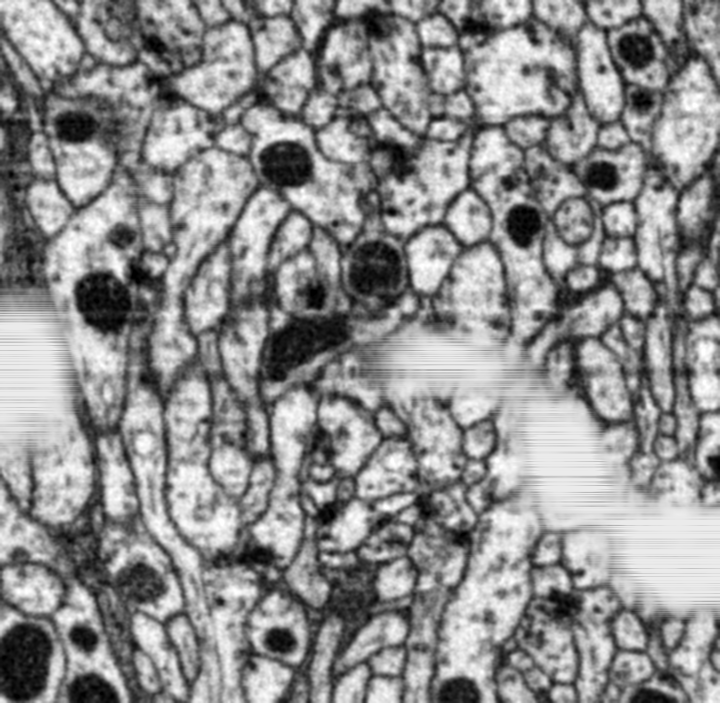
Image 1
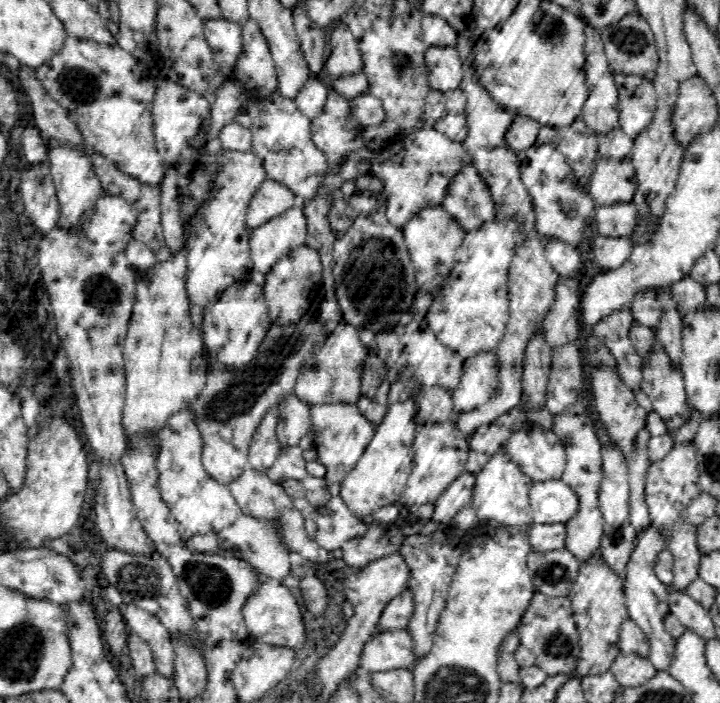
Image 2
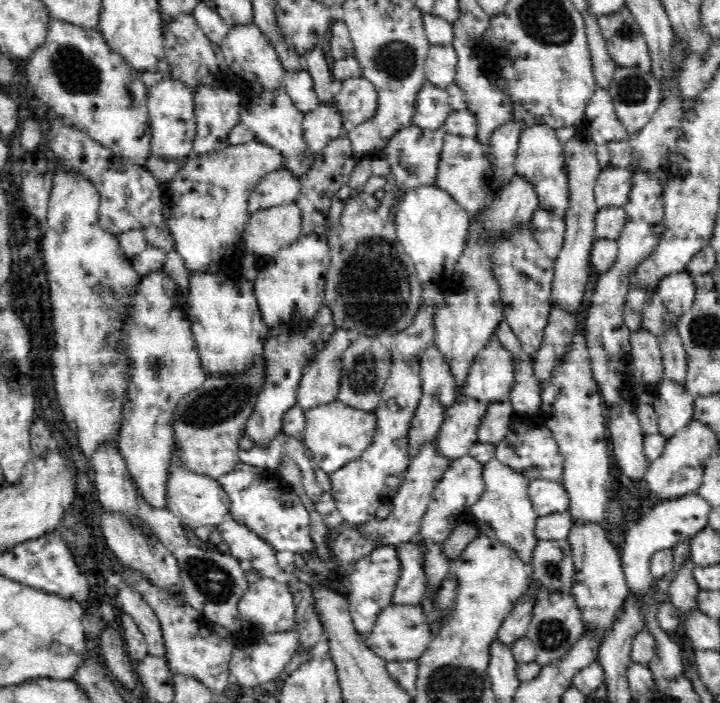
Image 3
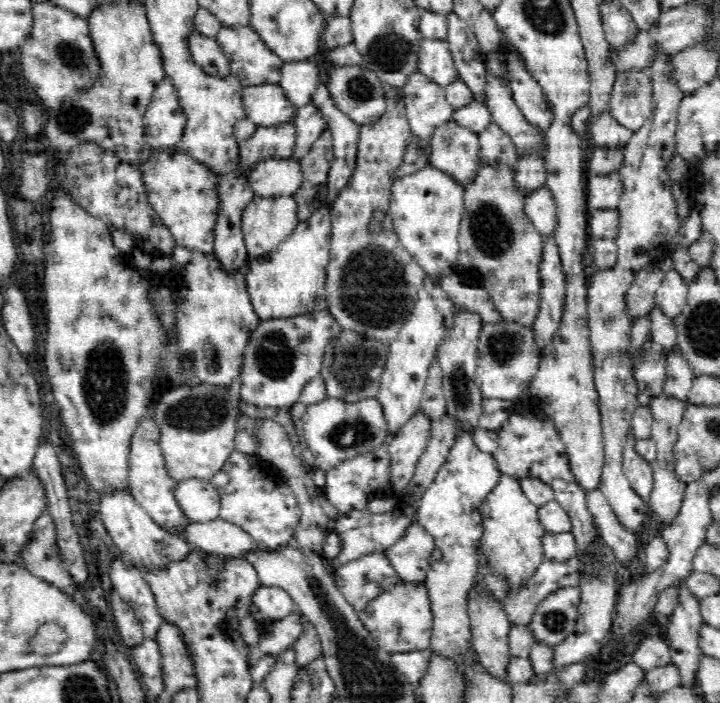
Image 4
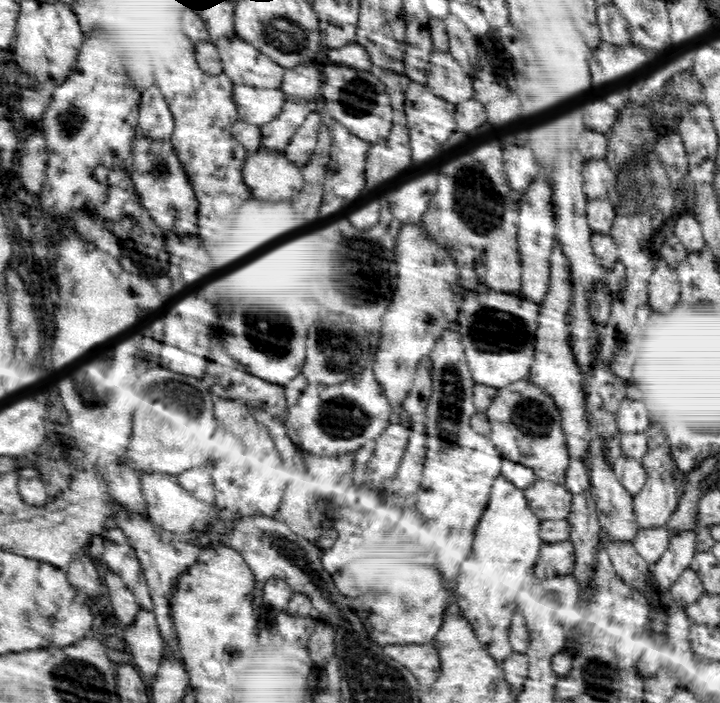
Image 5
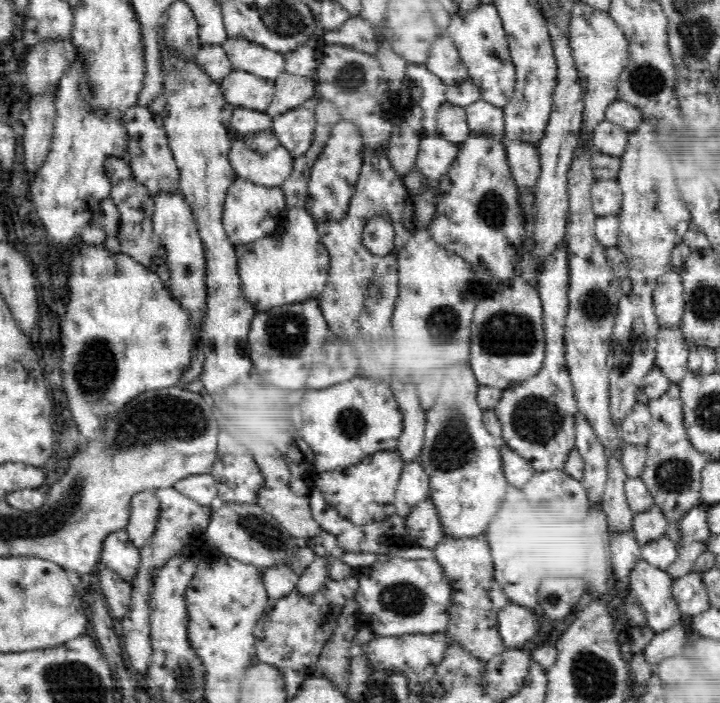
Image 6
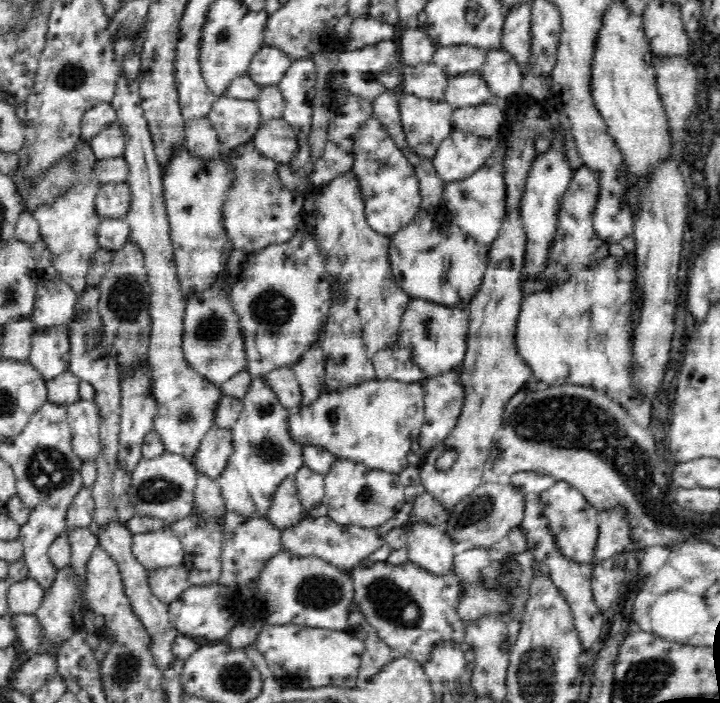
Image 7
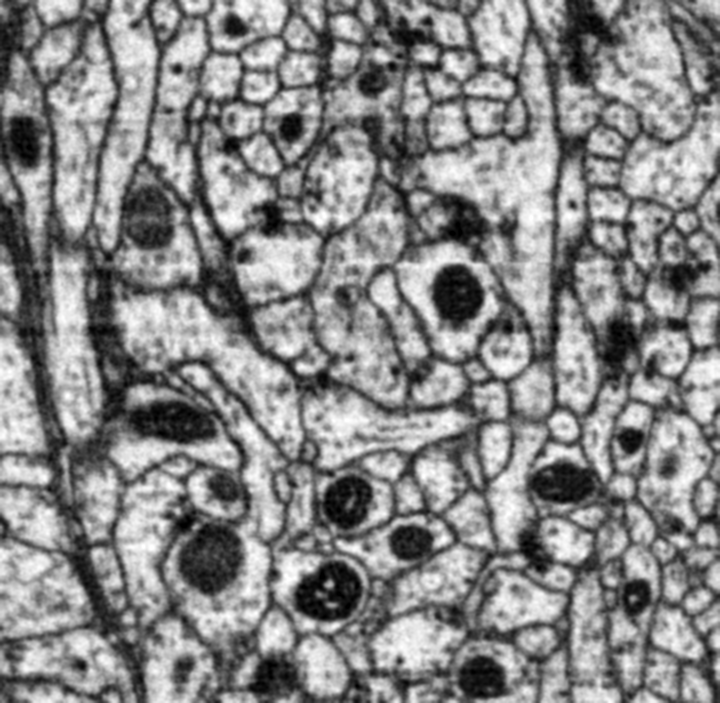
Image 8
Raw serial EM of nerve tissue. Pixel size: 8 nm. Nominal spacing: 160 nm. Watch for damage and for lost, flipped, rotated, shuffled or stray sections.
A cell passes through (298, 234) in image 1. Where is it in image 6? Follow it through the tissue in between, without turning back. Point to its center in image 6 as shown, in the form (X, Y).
(252, 211)

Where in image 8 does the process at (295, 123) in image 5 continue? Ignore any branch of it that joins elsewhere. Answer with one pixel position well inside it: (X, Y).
(297, 69)

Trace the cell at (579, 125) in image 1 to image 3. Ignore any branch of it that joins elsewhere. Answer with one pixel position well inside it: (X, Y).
(571, 275)

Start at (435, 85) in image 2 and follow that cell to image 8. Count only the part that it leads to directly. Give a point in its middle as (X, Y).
(461, 65)

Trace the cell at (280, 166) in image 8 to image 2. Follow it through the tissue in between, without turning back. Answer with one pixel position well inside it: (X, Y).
(273, 198)

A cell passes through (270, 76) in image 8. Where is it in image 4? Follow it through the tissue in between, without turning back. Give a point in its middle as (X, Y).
(266, 106)

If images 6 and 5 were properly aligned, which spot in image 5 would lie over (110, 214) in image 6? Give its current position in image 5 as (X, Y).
(111, 224)

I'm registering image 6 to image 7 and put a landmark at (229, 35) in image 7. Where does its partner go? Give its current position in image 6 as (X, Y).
(490, 35)

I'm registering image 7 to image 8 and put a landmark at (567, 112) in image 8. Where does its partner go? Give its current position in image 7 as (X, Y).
(152, 112)

